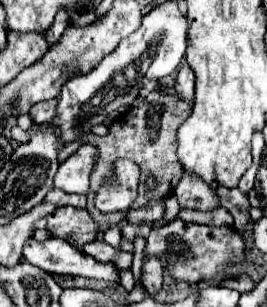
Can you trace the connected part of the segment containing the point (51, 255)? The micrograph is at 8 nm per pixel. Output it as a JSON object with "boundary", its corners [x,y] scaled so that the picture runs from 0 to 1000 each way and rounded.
{"boundary":[[[105,779],[90,805],[90,844],[180,889],[300,896],[322,909],[449,922],[449,889],[419,857],[375,857],[352,837],[285,818],[232,779],[180,779],[165,792]]]}

